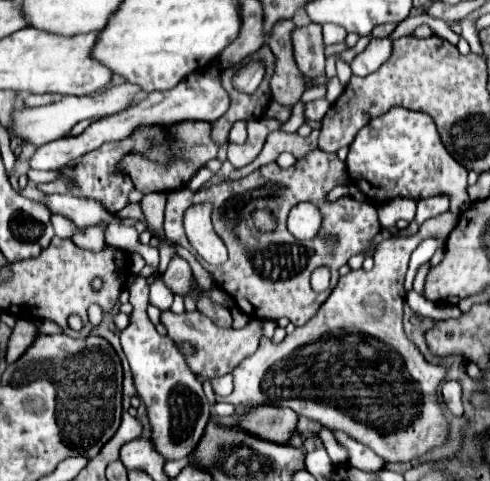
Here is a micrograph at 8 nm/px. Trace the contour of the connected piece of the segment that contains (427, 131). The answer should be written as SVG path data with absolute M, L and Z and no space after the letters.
M396 106L370 120L350 144L346 168L350 180L374 206L394 198L410 198L418 202L430 196L446 194L450 198L450 212L460 216L472 204L466 192L468 170L446 152L436 132L434 120L424 112Z

